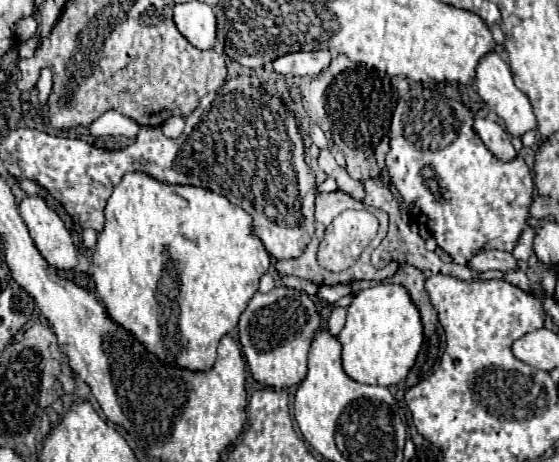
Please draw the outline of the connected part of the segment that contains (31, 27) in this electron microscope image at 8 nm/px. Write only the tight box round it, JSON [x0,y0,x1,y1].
[16,17,38,41]

